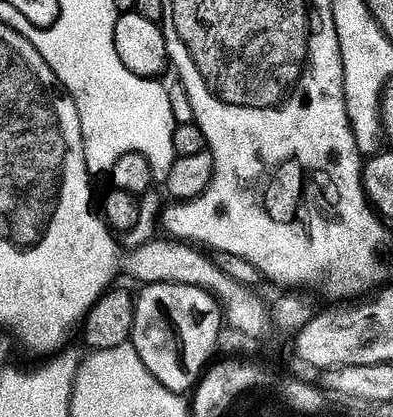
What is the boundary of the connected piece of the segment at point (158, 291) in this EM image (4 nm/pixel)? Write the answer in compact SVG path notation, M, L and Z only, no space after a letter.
M153 282L142 289L134 299L134 330L130 345L141 356L145 368L149 368L149 372L169 388L169 392L186 395L196 389L209 363L216 357L219 324L221 326L225 320L222 309L214 296L199 286Z

